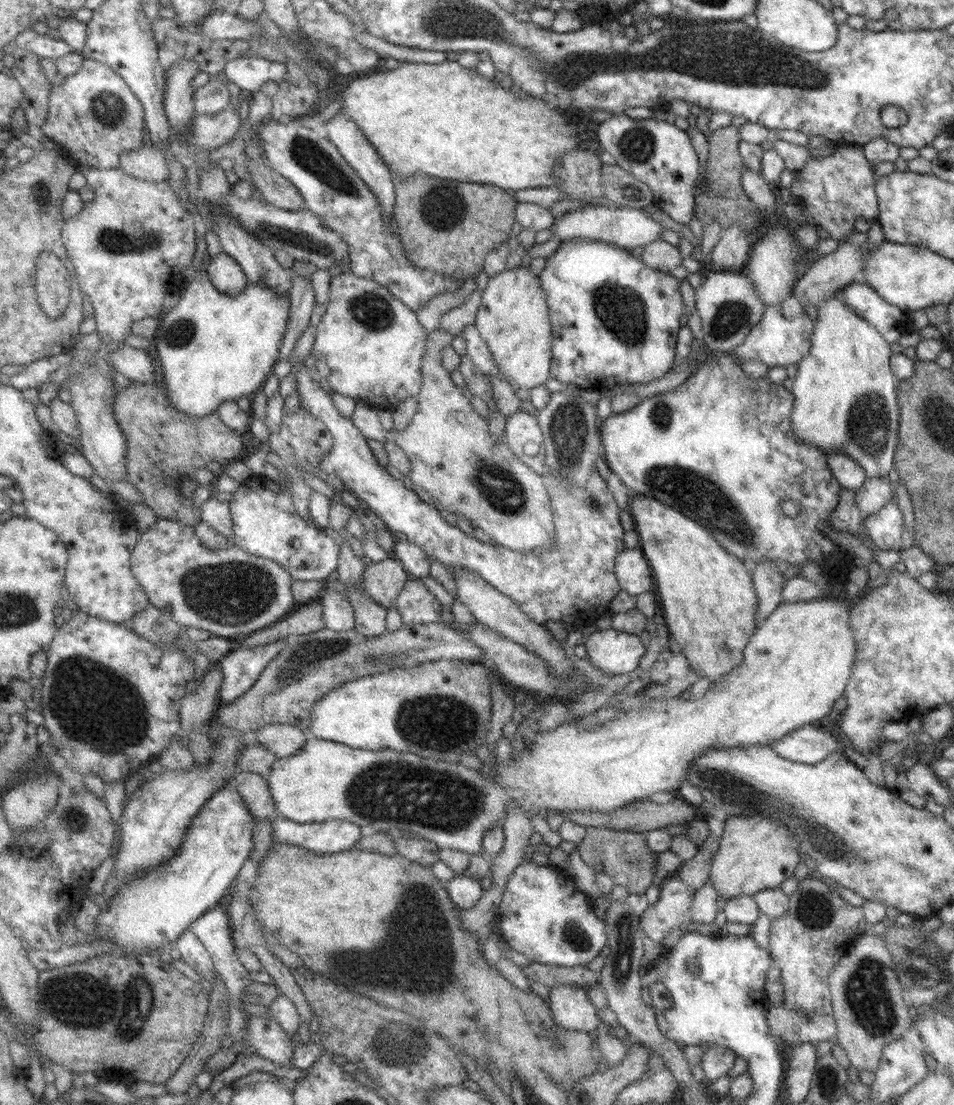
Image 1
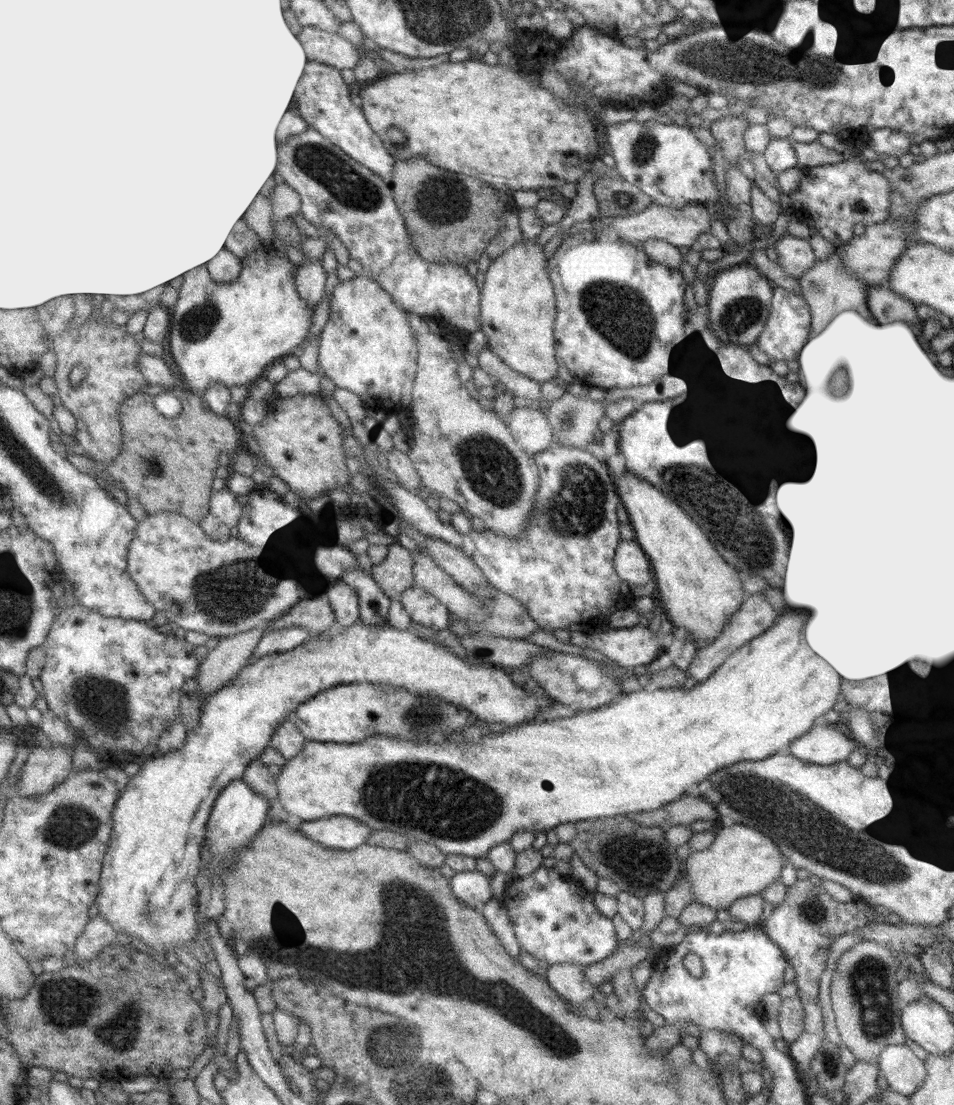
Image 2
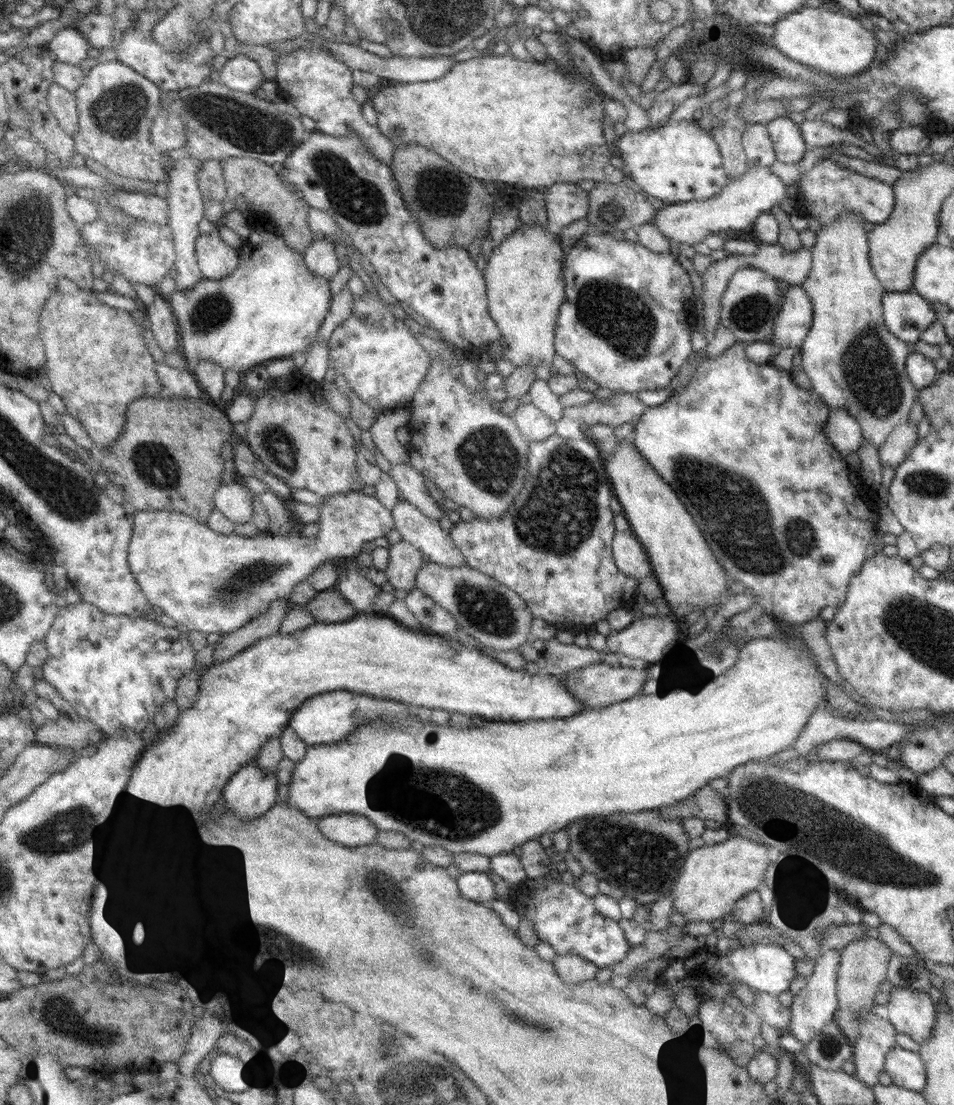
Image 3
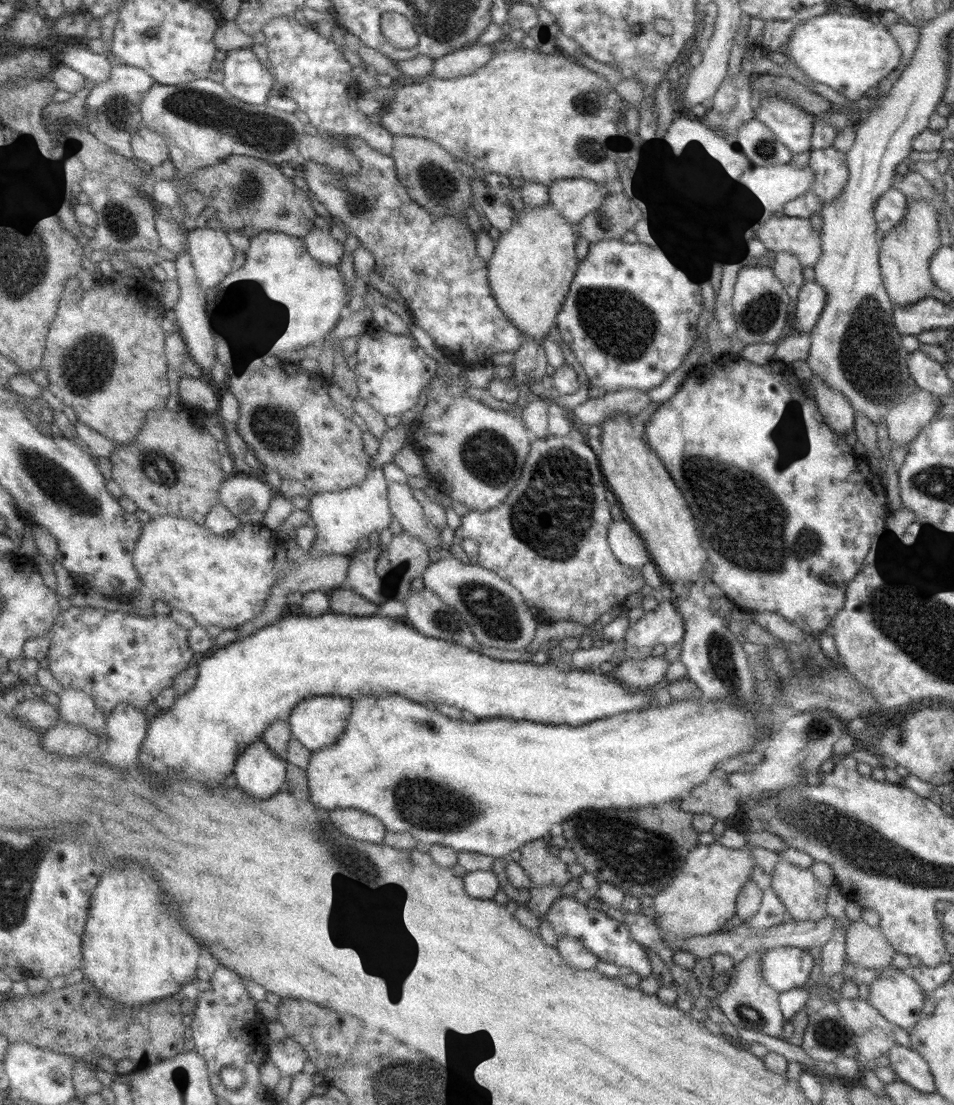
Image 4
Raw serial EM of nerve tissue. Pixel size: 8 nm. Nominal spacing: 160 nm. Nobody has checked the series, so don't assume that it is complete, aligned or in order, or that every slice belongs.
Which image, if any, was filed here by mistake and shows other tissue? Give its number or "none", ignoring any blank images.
none

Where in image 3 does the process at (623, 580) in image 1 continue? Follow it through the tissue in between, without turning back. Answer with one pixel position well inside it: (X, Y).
(630, 558)

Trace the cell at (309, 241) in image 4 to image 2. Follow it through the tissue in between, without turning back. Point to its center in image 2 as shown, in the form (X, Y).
(311, 275)

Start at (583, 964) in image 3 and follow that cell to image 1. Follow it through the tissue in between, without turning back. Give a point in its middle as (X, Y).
(568, 1003)

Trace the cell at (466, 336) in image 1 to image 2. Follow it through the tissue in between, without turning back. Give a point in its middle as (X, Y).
(512, 382)

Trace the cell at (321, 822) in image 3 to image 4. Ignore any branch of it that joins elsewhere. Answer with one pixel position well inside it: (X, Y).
(357, 825)

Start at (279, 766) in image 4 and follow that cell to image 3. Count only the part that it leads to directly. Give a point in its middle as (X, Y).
(251, 793)

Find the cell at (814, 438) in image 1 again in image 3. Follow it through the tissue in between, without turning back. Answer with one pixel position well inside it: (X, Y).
(854, 365)

